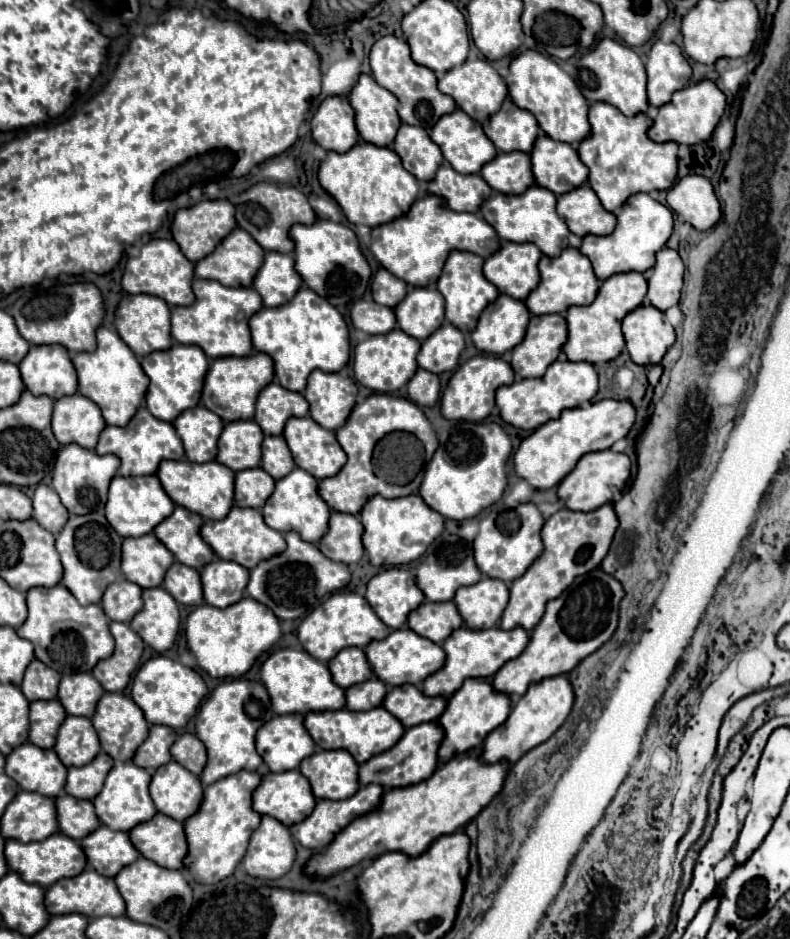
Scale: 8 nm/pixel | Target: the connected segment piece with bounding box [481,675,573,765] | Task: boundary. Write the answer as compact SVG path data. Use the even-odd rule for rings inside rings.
M565 675L543 679L541 683L531 685L529 691L517 701L503 727L497 727L495 731L491 731L491 735L487 735L481 761L483 763L507 761L509 765L517 763L529 749L547 741L563 725L571 707L573 707L573 689Z

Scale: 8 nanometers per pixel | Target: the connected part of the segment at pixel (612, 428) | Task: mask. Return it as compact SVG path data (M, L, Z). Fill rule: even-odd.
M603 399L597 403L585 403L575 409L567 409L559 419L553 419L539 427L533 435L523 439L513 455L515 475L525 479L533 489L543 491L555 487L585 455L593 451L609 449L615 441L623 439L635 421L635 409L629 401Z

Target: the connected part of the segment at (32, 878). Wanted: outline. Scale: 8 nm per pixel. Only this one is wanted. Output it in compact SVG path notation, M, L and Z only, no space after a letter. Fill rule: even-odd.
M55 833L43 841L33 841L33 843L19 843L9 839L5 843L5 859L11 871L19 873L27 883L37 883L41 887L49 887L63 877L75 877L87 865L87 857L81 851L79 843L63 833Z

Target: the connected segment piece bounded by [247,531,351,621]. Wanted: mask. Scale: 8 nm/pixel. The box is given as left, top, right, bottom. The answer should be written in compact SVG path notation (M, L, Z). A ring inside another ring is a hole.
M295 531L285 533L285 543L287 543L285 551L273 555L271 559L261 561L255 569L251 569L251 579L247 585L249 597L267 605L281 621L305 617L309 611L319 607L319 603L329 593L343 589L351 579L345 563L327 559L313 543L303 541Z

